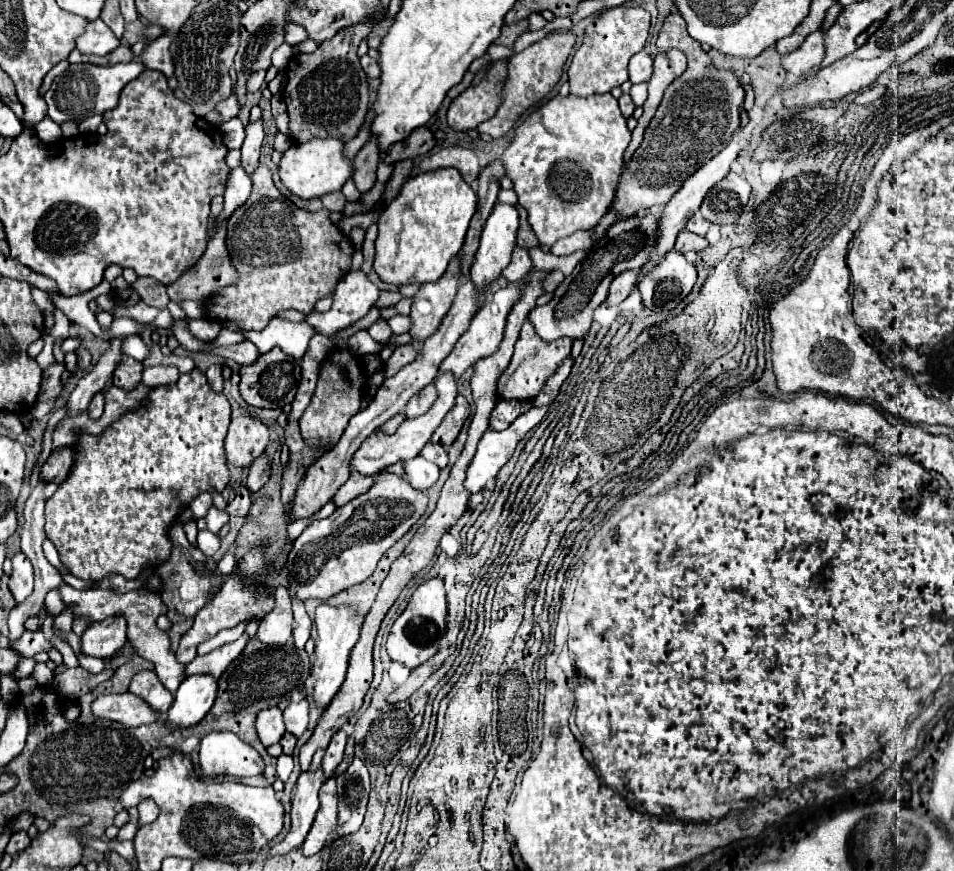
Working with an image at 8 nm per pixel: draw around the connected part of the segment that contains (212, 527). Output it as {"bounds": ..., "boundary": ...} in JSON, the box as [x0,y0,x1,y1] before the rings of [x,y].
{"bounds":[204,505,230,536],"boundary":[[[213,505],[204,519],[207,523],[207,529],[218,536],[222,526],[229,522],[229,518],[230,516],[227,512],[218,510]]]}

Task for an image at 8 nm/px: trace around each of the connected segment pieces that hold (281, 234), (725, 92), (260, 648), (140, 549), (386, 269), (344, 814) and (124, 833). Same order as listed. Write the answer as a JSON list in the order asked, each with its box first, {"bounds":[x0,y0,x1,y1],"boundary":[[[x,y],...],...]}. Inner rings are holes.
[{"bounds":[204,164,352,330],"boundary":[[[260,164],[252,174],[252,192],[244,206],[240,206],[226,224],[226,246],[228,254],[238,270],[238,282],[220,290],[218,294],[210,296],[204,302],[204,314],[216,322],[234,322],[240,330],[264,330],[266,324],[276,316],[278,310],[298,310],[298,312],[312,312],[316,300],[328,296],[338,280],[340,274],[344,276],[350,270],[352,262],[352,244],[344,236],[344,248],[340,246],[342,234],[330,222],[330,212],[326,208],[318,212],[306,212],[296,208],[290,200],[286,200],[272,182],[272,174],[268,166]]]},{"bounds":[612,12,744,216],"boundary":[[[674,12],[664,20],[664,26],[658,34],[656,46],[658,46],[658,52],[668,52],[670,48],[684,48],[684,54],[688,56],[688,68],[680,78],[676,78],[666,88],[664,98],[662,98],[650,126],[646,128],[644,142],[634,152],[628,168],[620,176],[616,200],[614,200],[614,206],[612,206],[620,216],[632,216],[632,214],[644,212],[644,210],[648,210],[656,204],[664,206],[680,190],[682,182],[690,174],[694,174],[694,170],[704,166],[710,158],[714,158],[714,154],[718,154],[726,148],[726,142],[730,142],[734,130],[740,126],[740,108],[742,108],[742,102],[744,102],[744,88],[740,86],[738,78],[730,70],[718,70],[712,64],[708,52],[702,50],[702,44],[688,36],[686,22],[684,22],[680,12]]]},{"bounds":[210,640,310,786],"boundary":[[[250,640],[240,658],[236,658],[218,680],[218,698],[210,710],[210,728],[226,728],[232,732],[236,730],[238,738],[258,750],[258,754],[266,762],[266,772],[262,774],[262,782],[254,782],[254,786],[272,786],[276,780],[276,758],[268,756],[266,748],[258,740],[254,728],[256,714],[266,708],[268,702],[272,702],[272,706],[278,706],[282,700],[288,700],[294,690],[302,688],[304,670],[306,674],[310,672],[306,650],[292,646],[290,652],[290,646],[266,646],[262,642]]]},{"bounds":[46,368,230,582],"boundary":[[[194,368],[188,374],[180,374],[178,382],[174,382],[174,384],[152,388],[148,392],[146,402],[142,402],[140,408],[128,410],[126,414],[122,414],[102,434],[98,434],[98,436],[90,436],[84,432],[78,434],[78,440],[74,444],[74,450],[76,450],[74,464],[70,468],[70,474],[68,474],[66,482],[62,482],[58,486],[58,490],[54,492],[54,496],[46,502],[46,538],[56,546],[60,562],[68,568],[68,572],[76,578],[92,580],[92,582],[102,580],[110,574],[122,574],[126,580],[134,580],[146,568],[154,570],[158,564],[162,564],[170,556],[170,534],[166,534],[166,530],[170,528],[170,522],[174,522],[180,516],[180,512],[184,508],[188,508],[190,502],[198,494],[210,492],[210,490],[222,492],[230,482],[230,472],[228,472],[228,464],[226,464],[226,456],[224,456],[224,438],[228,432],[228,424],[230,424],[230,404],[228,404],[226,396],[212,392],[208,382],[206,382],[206,376],[198,368]]]},{"bounds":[374,168,478,286],"boundary":[[[440,168],[408,178],[378,218],[374,272],[380,280],[396,286],[436,282],[446,272],[448,262],[460,252],[476,202],[478,196],[456,168]]]},{"bounds":[324,758,370,848],"boundary":[[[354,758],[350,768],[336,778],[338,782],[338,826],[330,834],[324,848],[328,848],[334,840],[344,838],[348,834],[358,832],[362,826],[362,818],[368,804],[370,780],[368,770],[360,758]]]},{"bounds":[115,807,138,840],"boundary":[[[131,807],[127,810],[130,816],[130,822],[123,826],[115,840],[133,840],[137,831],[138,810],[137,807]]]}]

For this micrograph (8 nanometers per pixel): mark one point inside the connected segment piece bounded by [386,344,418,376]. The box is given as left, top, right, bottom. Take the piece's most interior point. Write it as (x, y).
(403, 355)

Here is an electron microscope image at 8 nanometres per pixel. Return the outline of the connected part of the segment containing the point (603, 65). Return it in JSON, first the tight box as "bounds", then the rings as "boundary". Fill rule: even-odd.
{"bounds":[568,6,650,96],"boundary":[[[614,6],[602,10],[586,28],[584,40],[568,68],[570,92],[576,96],[594,96],[610,92],[628,80],[628,60],[640,52],[650,32],[650,14],[638,6]]]}

